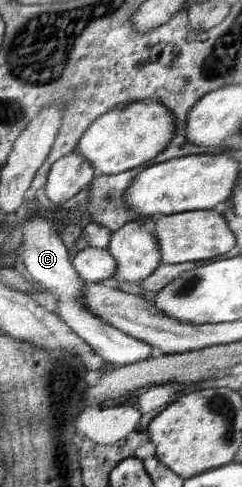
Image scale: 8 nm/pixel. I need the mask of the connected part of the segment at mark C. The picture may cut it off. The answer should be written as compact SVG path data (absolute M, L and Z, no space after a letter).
M35 216L28 219L24 224L27 230L23 231L23 244L19 248L18 260L23 260L36 283L47 288L51 294L58 298L55 311L72 329L72 332L82 338L96 352L96 355L104 358L104 361L110 366L126 366L152 358L152 350L154 349L152 345L114 328L99 316L91 313L81 303L87 281L79 275L79 272L76 272L68 255L68 249L62 243L61 237L54 231L52 221Z

